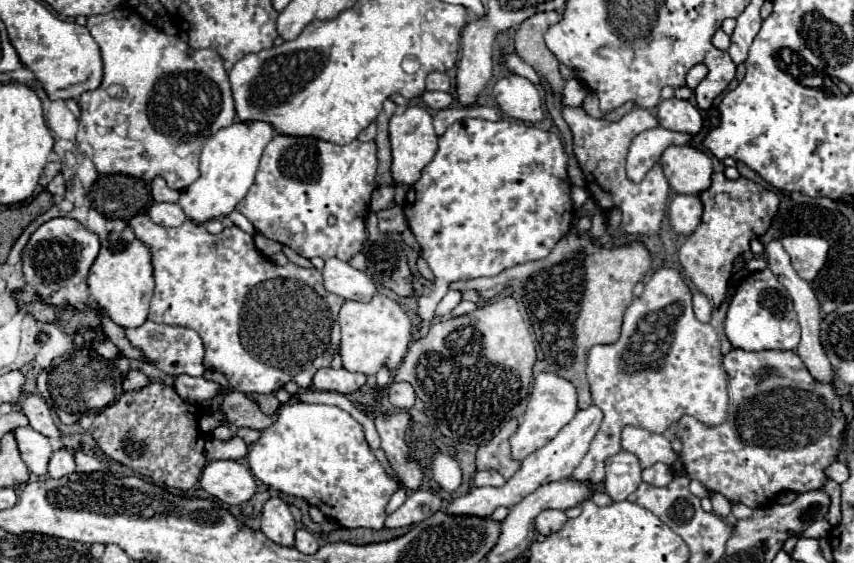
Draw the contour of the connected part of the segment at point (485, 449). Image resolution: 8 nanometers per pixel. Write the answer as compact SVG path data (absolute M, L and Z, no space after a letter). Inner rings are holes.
M512 417L502 423L502 427L496 431L496 435L476 451L476 471L492 469L498 471L504 479L510 479L518 469L520 461L512 459L510 455L510 437L516 433L520 425L520 417Z

